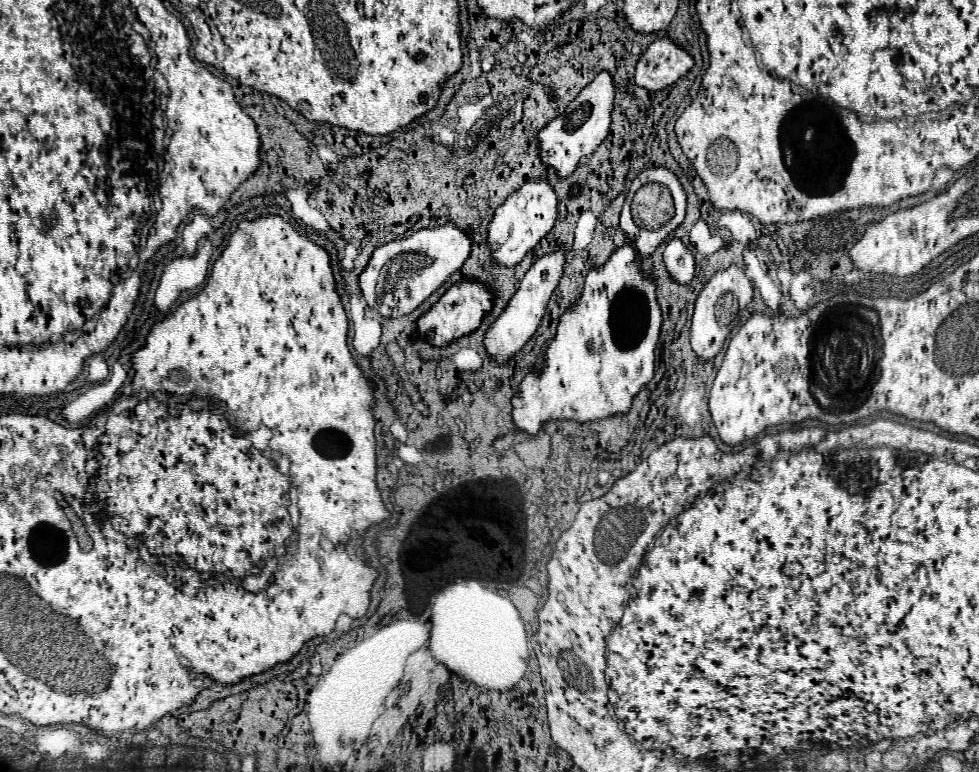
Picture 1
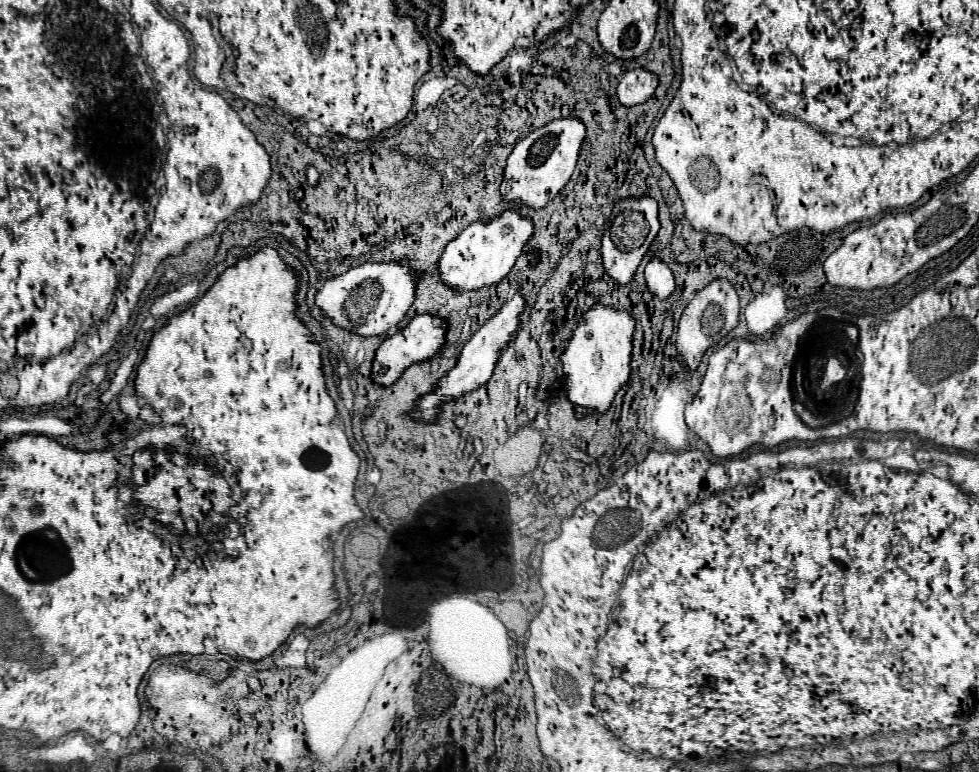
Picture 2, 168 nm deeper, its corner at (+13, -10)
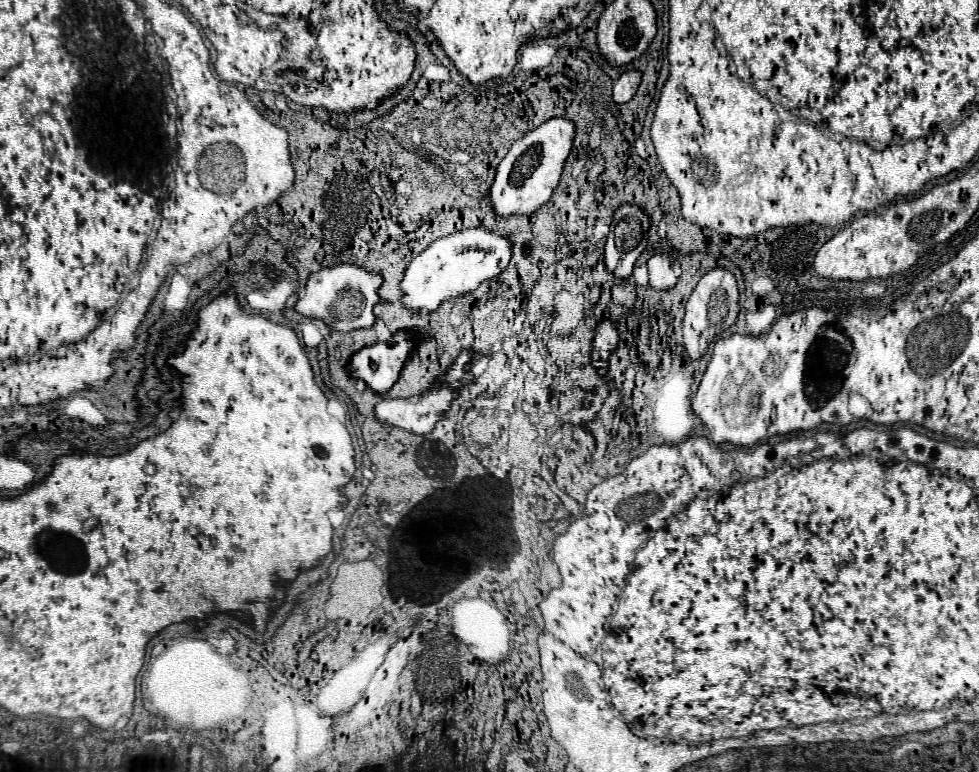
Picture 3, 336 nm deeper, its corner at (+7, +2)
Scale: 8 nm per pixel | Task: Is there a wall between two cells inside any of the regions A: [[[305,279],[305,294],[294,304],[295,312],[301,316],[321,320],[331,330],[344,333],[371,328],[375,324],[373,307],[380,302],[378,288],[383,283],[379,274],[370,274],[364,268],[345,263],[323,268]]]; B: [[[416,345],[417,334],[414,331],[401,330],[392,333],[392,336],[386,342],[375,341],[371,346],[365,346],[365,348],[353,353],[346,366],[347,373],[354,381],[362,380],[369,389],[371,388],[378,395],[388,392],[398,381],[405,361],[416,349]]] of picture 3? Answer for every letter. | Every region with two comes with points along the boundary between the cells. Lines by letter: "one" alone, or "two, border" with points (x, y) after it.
A: one
B: one

